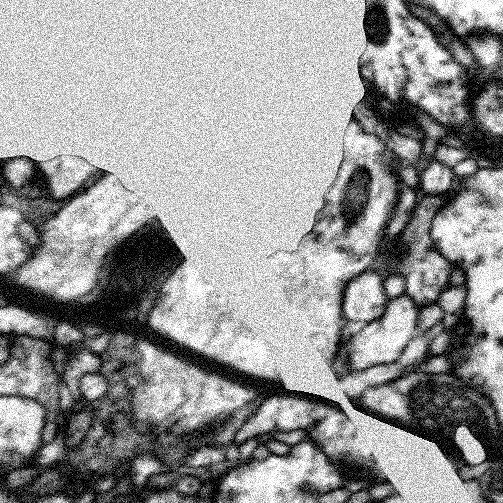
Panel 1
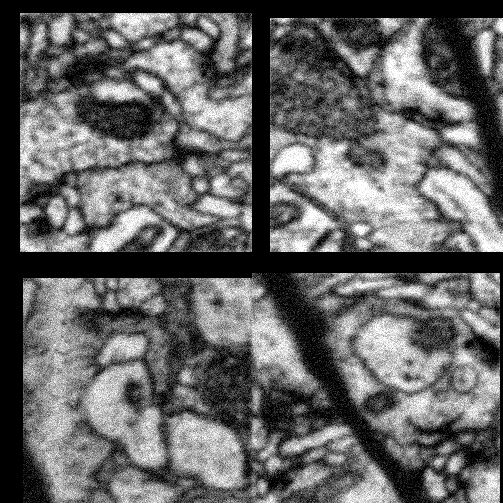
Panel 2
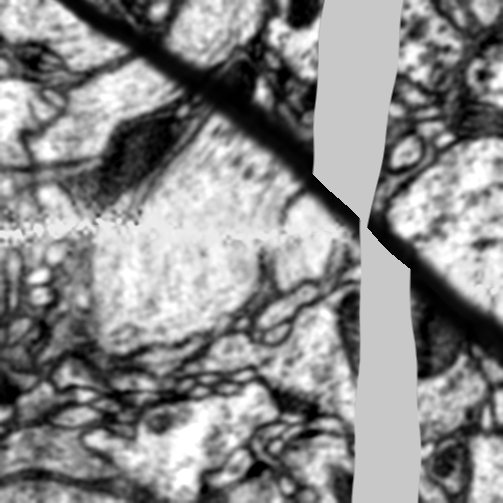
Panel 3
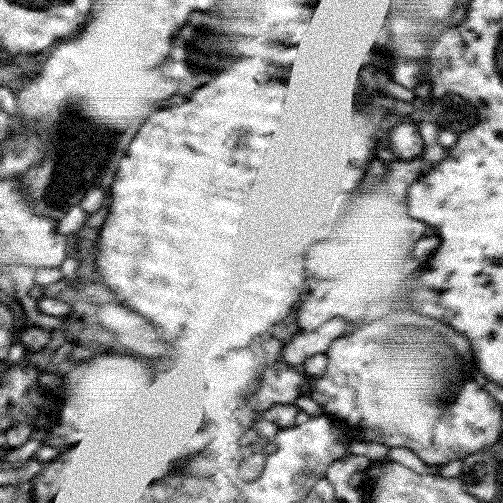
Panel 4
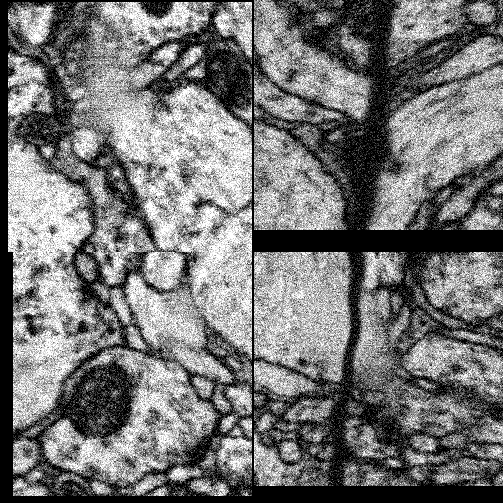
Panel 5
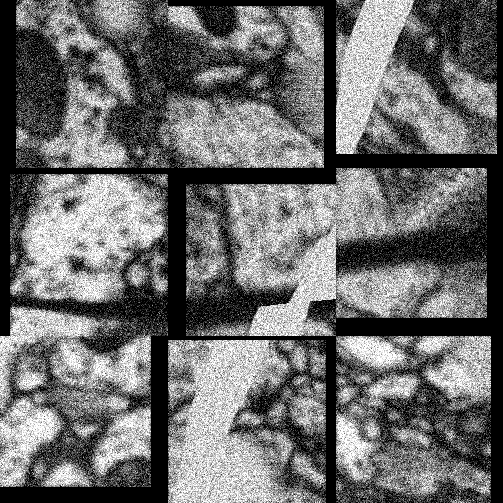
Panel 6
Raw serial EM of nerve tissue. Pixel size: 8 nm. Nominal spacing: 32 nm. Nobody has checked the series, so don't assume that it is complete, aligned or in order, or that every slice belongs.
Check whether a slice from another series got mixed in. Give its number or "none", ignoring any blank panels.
2

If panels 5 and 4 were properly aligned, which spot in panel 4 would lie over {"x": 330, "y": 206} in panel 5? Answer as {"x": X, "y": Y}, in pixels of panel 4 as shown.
{"x": 125, "y": 188}

